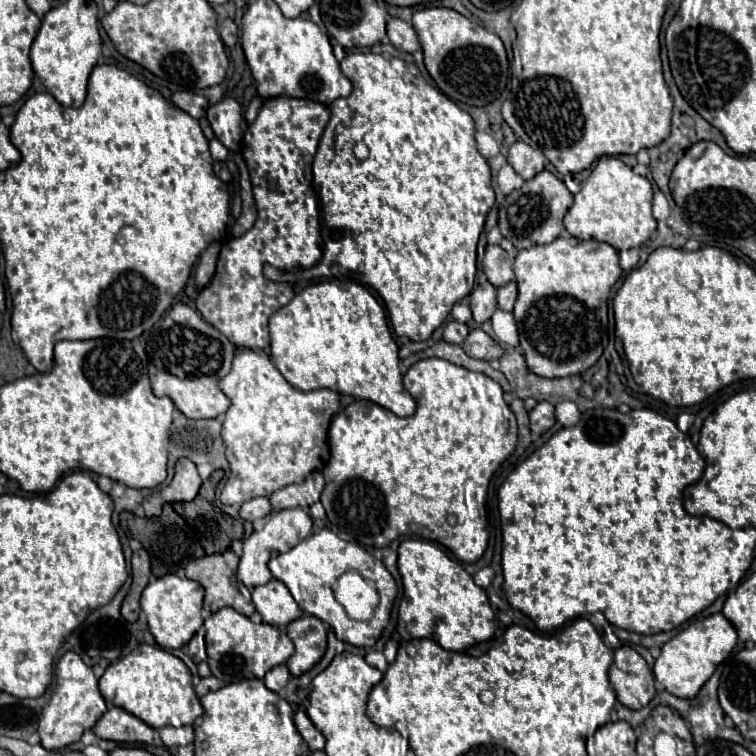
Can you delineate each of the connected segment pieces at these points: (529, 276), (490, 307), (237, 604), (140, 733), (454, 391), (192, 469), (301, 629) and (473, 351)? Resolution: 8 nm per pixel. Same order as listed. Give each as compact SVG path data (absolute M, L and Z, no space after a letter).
M572 236L556 238L552 244L520 250L514 260L514 274L518 284L514 318L520 330L520 348L526 354L530 370L544 378L564 378L594 366L608 344L608 296L622 276L618 252L598 240L584 242Z
M490 282L478 284L470 294L470 308L472 308L474 320L478 324L490 320L494 310L498 308L498 304L496 304L496 288Z
M212 554L188 562L186 576L204 586L204 608L216 612L224 606L238 610L244 616L254 614L250 594L244 594L236 582L236 564L230 566L226 554Z
M116 706L110 707L92 730L102 740L114 740L114 742L124 742L124 744L164 746L158 736L158 730L150 728L134 714Z
M442 358L412 364L404 386L418 404L410 418L400 418L370 400L354 400L332 420L330 460L322 470L326 486L320 502L340 534L360 546L384 548L398 536L414 536L446 546L462 562L476 562L488 545L486 488L496 468L516 448L516 418L504 402L498 382Z
M180 458L176 462L176 472L172 482L160 490L160 496L164 502L188 502L194 500L202 484L202 478L196 472L196 464L188 458Z
M304 614L288 624L288 638L294 642L296 652L286 662L292 676L308 672L326 652L326 628L316 616Z
M480 328L472 330L468 334L462 348L470 358L478 358L478 360L494 360L494 358L500 358L504 354L504 348Z

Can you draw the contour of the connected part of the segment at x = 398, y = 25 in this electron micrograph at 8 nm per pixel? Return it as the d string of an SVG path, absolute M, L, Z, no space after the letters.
M390 18L388 20L388 38L392 42L394 48L402 50L402 52L416 52L420 50L420 42L418 42L418 34L412 28L412 24L400 20L400 18Z

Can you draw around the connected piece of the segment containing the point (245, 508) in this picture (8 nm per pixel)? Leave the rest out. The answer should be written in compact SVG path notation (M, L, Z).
M258 496L258 498L252 498L248 502L242 504L240 508L240 516L248 522L254 522L258 518L264 518L272 512L272 506L270 506L270 500L266 496Z

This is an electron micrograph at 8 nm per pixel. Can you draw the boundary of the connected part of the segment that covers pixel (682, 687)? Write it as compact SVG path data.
M722 612L712 614L704 620L694 620L688 628L680 630L670 642L662 646L662 654L654 664L654 676L670 694L678 698L694 698L704 682L714 674L716 666L728 658L736 642L738 634Z

